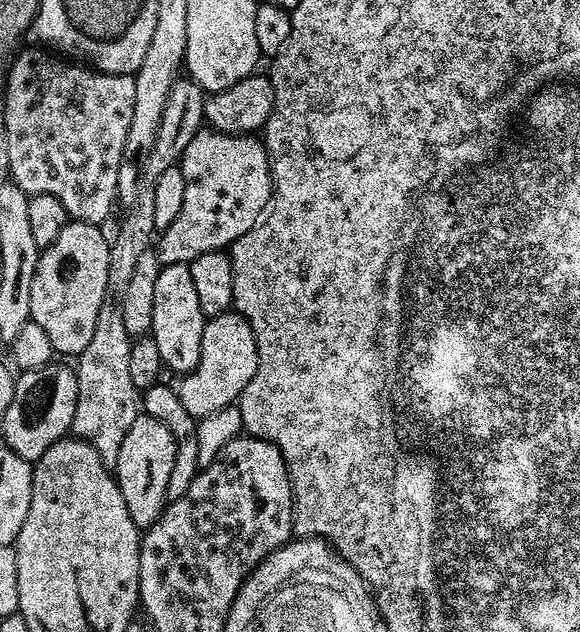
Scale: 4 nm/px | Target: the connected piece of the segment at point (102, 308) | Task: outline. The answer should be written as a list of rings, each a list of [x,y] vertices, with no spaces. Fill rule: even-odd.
[[[178,78],[171,86],[171,94],[167,94],[167,104],[163,106],[163,118],[159,121],[159,134],[155,134],[155,146],[151,149],[151,158],[141,171],[141,181],[138,182],[139,194],[135,194],[135,202],[124,209],[125,217],[117,228],[117,233],[112,233],[107,258],[107,286],[103,289],[103,303],[99,306],[99,315],[95,317],[95,330],[91,333],[91,342],[87,350],[83,350],[75,360],[77,374],[77,401],[75,402],[75,418],[71,429],[72,435],[78,440],[86,440],[103,458],[103,462],[110,470],[116,469],[119,450],[123,447],[123,437],[127,430],[131,430],[131,422],[139,414],[139,389],[135,382],[131,382],[131,346],[133,340],[127,334],[127,326],[123,326],[123,298],[127,285],[135,271],[135,261],[139,254],[150,249],[154,243],[155,233],[155,185],[157,179],[163,175],[163,170],[174,167],[183,158],[183,150],[195,134],[202,131],[205,124],[205,91],[197,83],[188,78]]]

